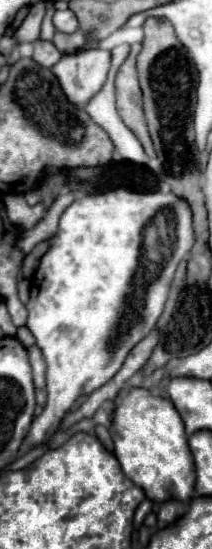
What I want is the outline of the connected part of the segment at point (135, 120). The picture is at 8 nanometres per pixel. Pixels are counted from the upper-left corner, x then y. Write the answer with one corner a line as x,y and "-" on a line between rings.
133,44
131,54
127,56
127,60
123,62
123,66
117,72
117,82
115,82
117,84
117,112
123,118
123,122
127,124
127,128
131,128
131,132
135,132
135,136
143,144
147,156
155,158
153,142
147,132
143,102
141,102
141,88
139,88
137,70
135,70
135,58
137,58
139,50
141,50
141,44

